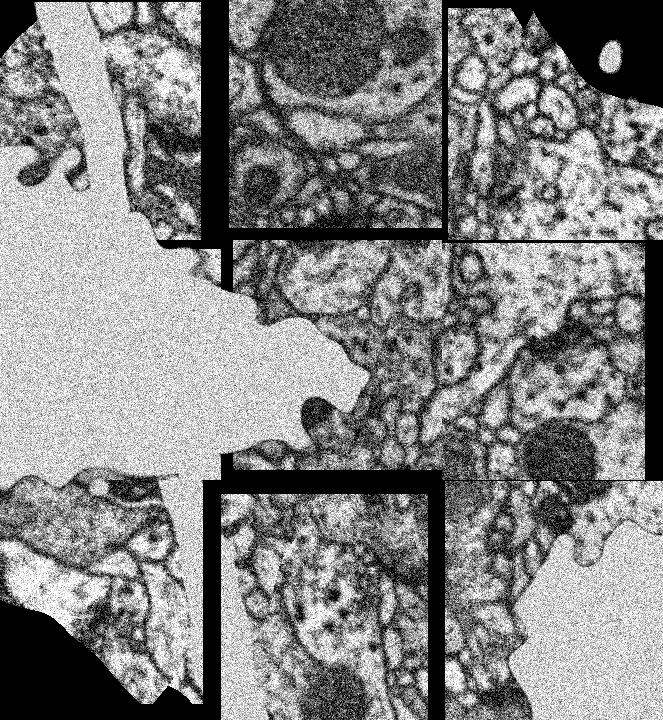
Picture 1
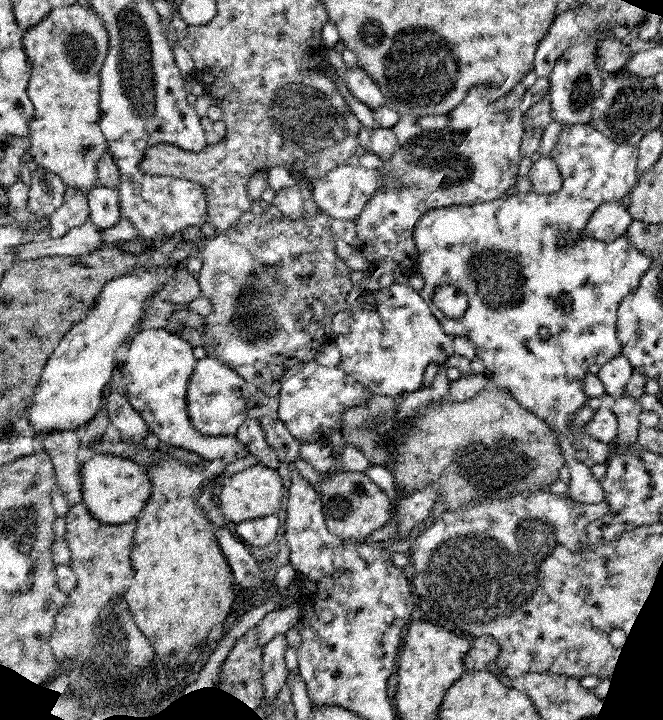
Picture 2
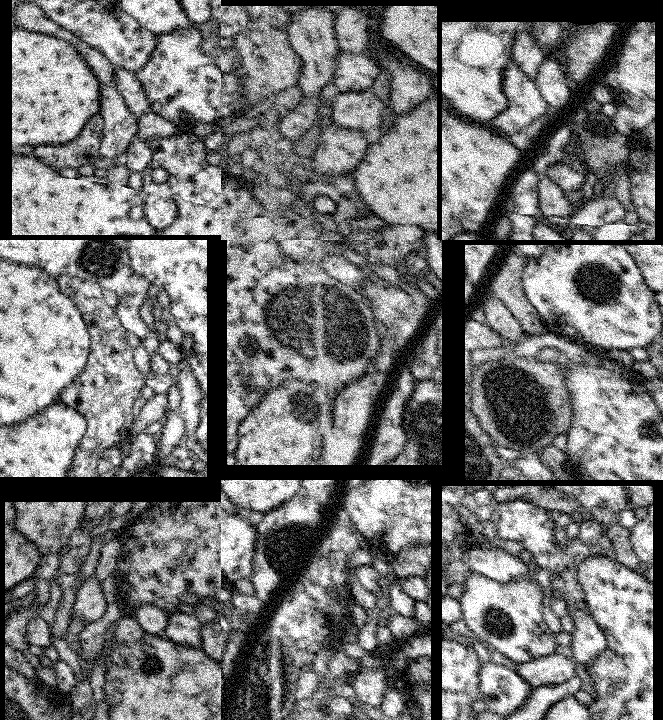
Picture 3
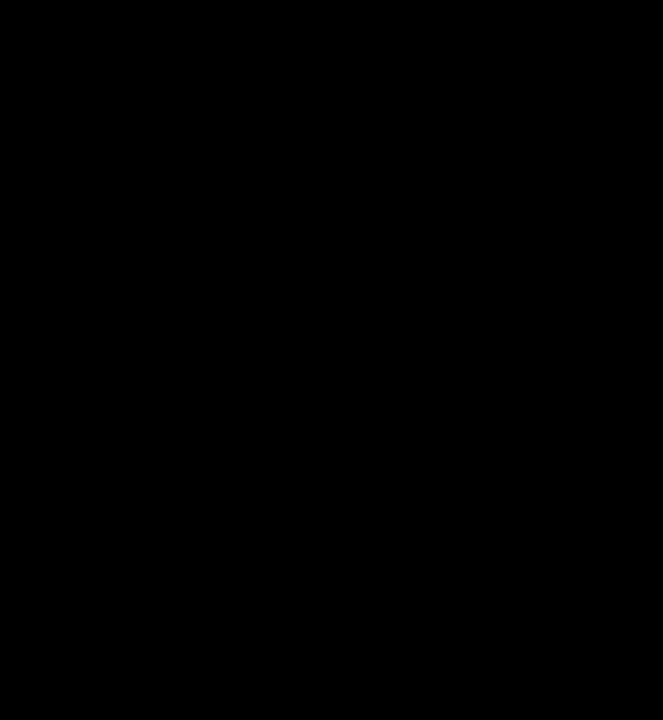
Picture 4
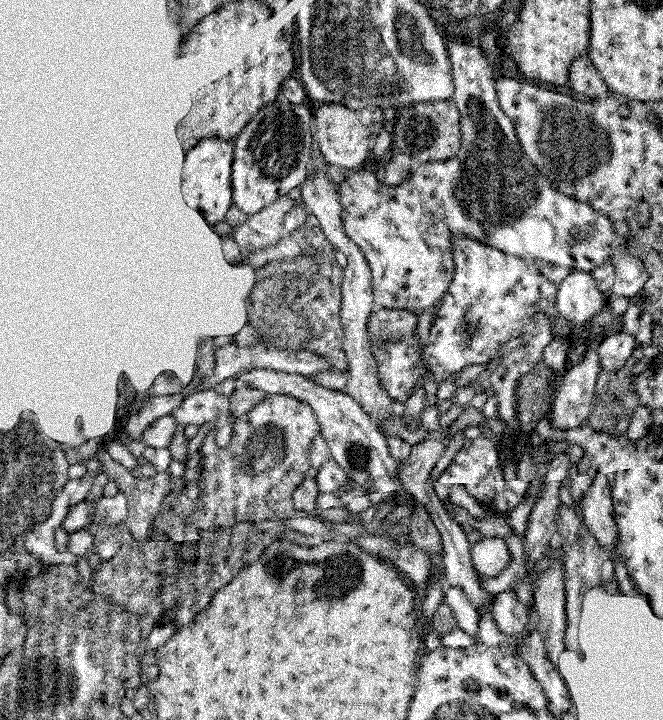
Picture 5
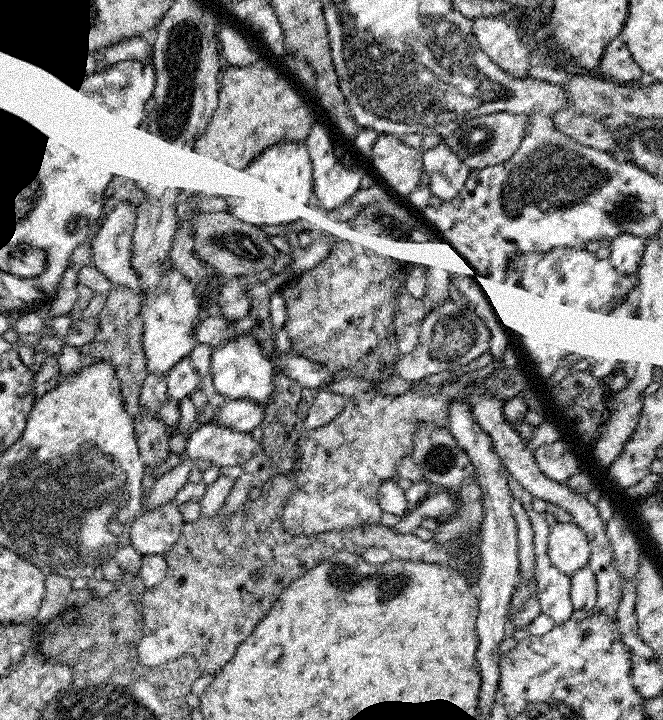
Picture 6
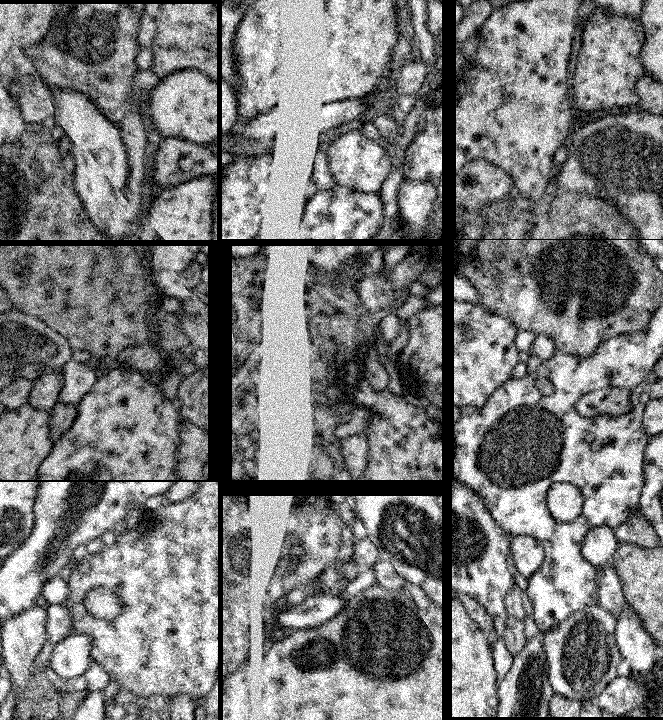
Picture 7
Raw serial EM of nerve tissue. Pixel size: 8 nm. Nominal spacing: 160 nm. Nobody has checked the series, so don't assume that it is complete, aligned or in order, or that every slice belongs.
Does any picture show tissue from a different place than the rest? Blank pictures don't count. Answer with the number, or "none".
3

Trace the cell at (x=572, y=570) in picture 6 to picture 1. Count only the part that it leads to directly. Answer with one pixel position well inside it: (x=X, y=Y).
(x=630, y=312)

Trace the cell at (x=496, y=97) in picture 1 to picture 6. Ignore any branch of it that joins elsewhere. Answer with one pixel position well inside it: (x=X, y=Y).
(x=627, y=251)

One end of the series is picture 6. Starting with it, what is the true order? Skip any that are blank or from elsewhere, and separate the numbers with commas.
6, 5, 1, 2, 7

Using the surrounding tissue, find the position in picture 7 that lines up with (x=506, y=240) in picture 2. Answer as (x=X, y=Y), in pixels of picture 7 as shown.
(x=511, y=488)

